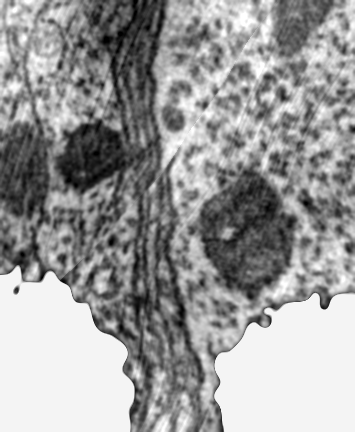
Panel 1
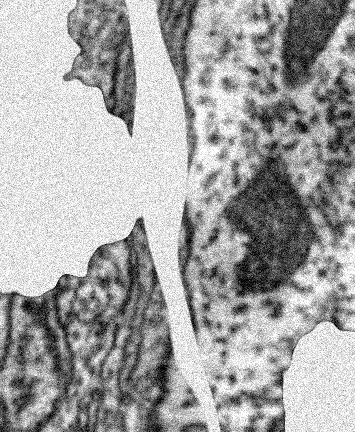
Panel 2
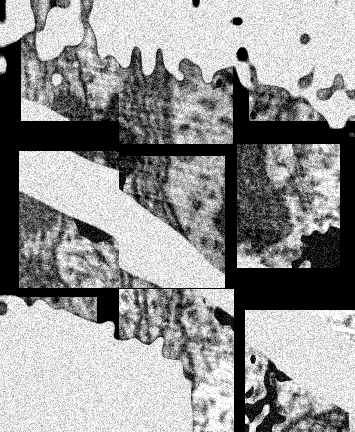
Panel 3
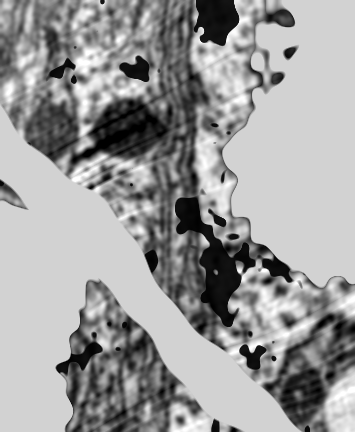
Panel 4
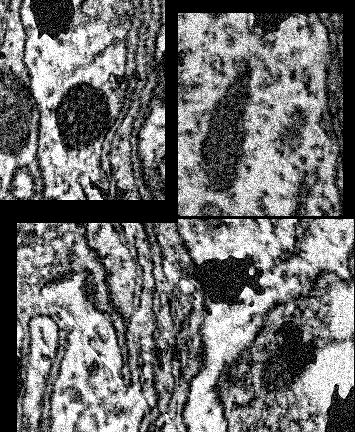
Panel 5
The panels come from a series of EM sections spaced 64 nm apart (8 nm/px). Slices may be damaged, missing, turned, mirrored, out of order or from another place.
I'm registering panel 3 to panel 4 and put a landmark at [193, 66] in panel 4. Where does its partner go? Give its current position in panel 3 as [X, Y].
[180, 100]

